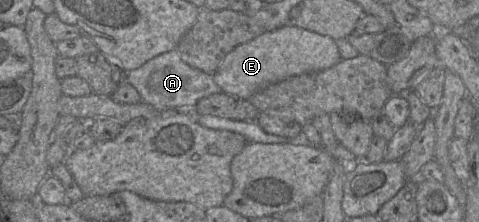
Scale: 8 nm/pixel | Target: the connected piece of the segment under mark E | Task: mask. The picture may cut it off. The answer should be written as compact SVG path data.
M287 24L235 47L212 74L223 93L249 100L262 88L286 78L328 69L342 60L335 40Z

